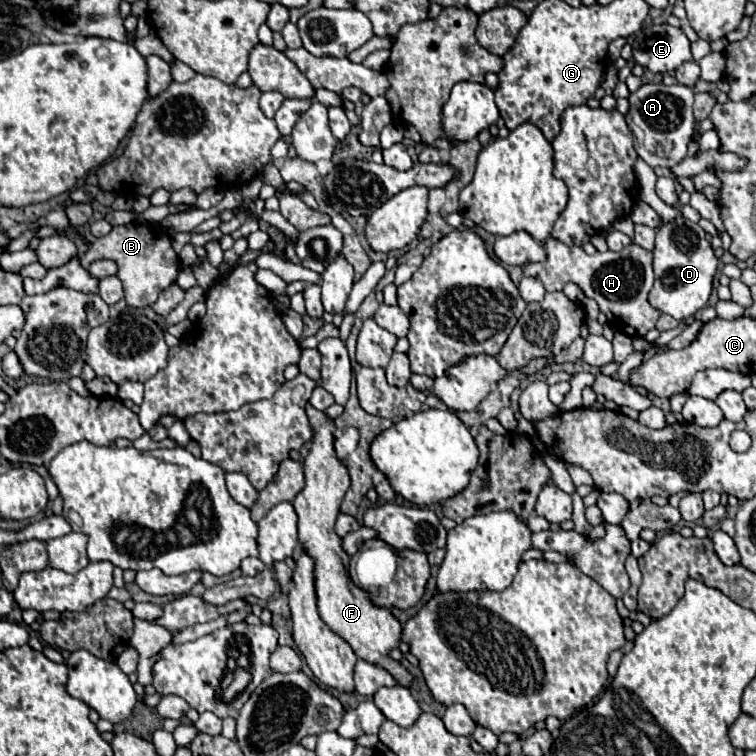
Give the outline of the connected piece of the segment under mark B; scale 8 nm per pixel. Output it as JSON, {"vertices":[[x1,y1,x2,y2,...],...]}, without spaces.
{"vertices":[[128,224,128,226,114,226,110,234,96,238,88,252,80,258,82,266,88,268,94,260,114,260,118,264,118,278,124,284,124,298,128,306,144,308,152,306,162,290,166,290,172,282,176,282,180,260,178,254,172,250,170,236,160,226,140,226,140,224]]}

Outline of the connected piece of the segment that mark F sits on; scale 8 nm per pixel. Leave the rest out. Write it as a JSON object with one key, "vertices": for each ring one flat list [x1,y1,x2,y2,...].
{"vertices":[[308,406,308,418,314,428,314,440,312,448,304,460,304,476,306,486,304,490,294,498,292,506,298,514,298,546,302,552,310,554,314,558,314,588,318,598,318,612,324,624,336,632,340,638,344,638,354,654,366,662,378,664,386,668,402,686,410,686,412,674,400,664,394,662,388,652,398,646,402,626,392,616,390,610,382,610,382,606,374,606,370,598,366,598,366,590,354,586,348,576,348,564,350,556,342,548,342,538,334,532,336,516,340,514,340,502,350,488,350,476,346,466,336,458,334,452,334,422,324,414]]}

